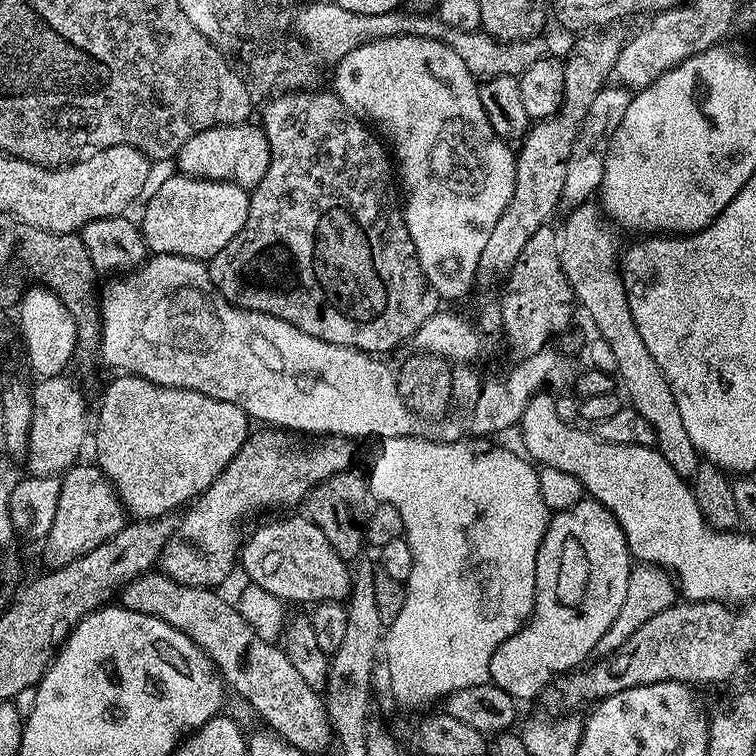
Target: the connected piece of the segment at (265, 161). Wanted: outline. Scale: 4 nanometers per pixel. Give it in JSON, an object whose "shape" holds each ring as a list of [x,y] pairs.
{"shape":[[[259,123],[218,126],[194,134],[194,138],[190,138],[180,147],[174,159],[177,169],[185,176],[230,182],[237,184],[239,188],[251,190],[258,186],[258,182],[262,182],[270,166],[270,142],[266,142],[266,134]]]}

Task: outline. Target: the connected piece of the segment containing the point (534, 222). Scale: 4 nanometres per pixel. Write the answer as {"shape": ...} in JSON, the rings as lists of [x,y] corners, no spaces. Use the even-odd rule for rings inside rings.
{"shape":[[[581,35],[568,60],[563,61],[564,104],[559,113],[549,120],[533,123],[519,145],[514,194],[506,210],[502,210],[502,218],[498,218],[482,250],[479,271],[483,275],[484,272],[488,276],[511,272],[512,264],[518,262],[518,254],[522,254],[526,242],[530,242],[530,237],[551,221],[548,219],[555,214],[556,207],[561,207],[566,168],[580,138],[580,128],[584,125],[590,106],[594,106],[594,98],[598,98],[600,91],[609,83],[622,45],[621,37],[592,35]]]}

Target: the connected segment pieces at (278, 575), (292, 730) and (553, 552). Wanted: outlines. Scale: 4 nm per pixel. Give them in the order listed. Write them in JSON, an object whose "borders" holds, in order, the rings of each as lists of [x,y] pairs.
{"borders":[[[[284,514],[281,520],[268,520],[248,541],[243,541],[238,552],[238,564],[257,588],[274,594],[278,599],[292,604],[315,606],[326,600],[347,601],[352,594],[353,569],[330,546],[330,538],[318,530],[318,526],[304,514]]],[[[159,570],[144,572],[138,578],[134,578],[125,588],[118,593],[119,607],[126,610],[134,610],[138,614],[156,616],[162,622],[177,628],[182,634],[186,634],[193,642],[212,659],[216,665],[216,671],[220,673],[225,685],[232,688],[269,724],[271,731],[277,736],[284,737],[288,743],[296,748],[301,748],[305,754],[312,752],[324,752],[328,747],[333,747],[334,733],[332,723],[328,720],[328,710],[321,693],[315,692],[306,684],[299,672],[294,670],[293,663],[283,647],[271,640],[263,640],[255,628],[251,628],[242,618],[239,607],[219,596],[219,591],[211,588],[199,588],[198,586],[186,586],[174,582]]],[[[583,498],[576,505],[570,506],[569,509],[563,509],[561,512],[555,513],[548,521],[548,529],[542,538],[542,546],[538,550],[535,609],[530,619],[521,624],[517,632],[510,638],[506,638],[504,644],[500,644],[494,652],[494,658],[491,659],[491,664],[488,667],[491,683],[496,684],[502,690],[506,690],[506,694],[510,694],[518,702],[524,702],[524,700],[534,699],[548,683],[549,687],[557,678],[579,669],[587,661],[584,659],[596,652],[598,642],[602,642],[602,634],[606,634],[610,630],[610,626],[614,626],[614,618],[618,618],[618,610],[622,610],[622,601],[626,598],[626,586],[630,582],[633,567],[634,557],[628,550],[628,543],[624,537],[622,526],[616,521],[614,514],[610,514],[610,510],[606,510],[606,506],[602,506],[597,500]]]]}

